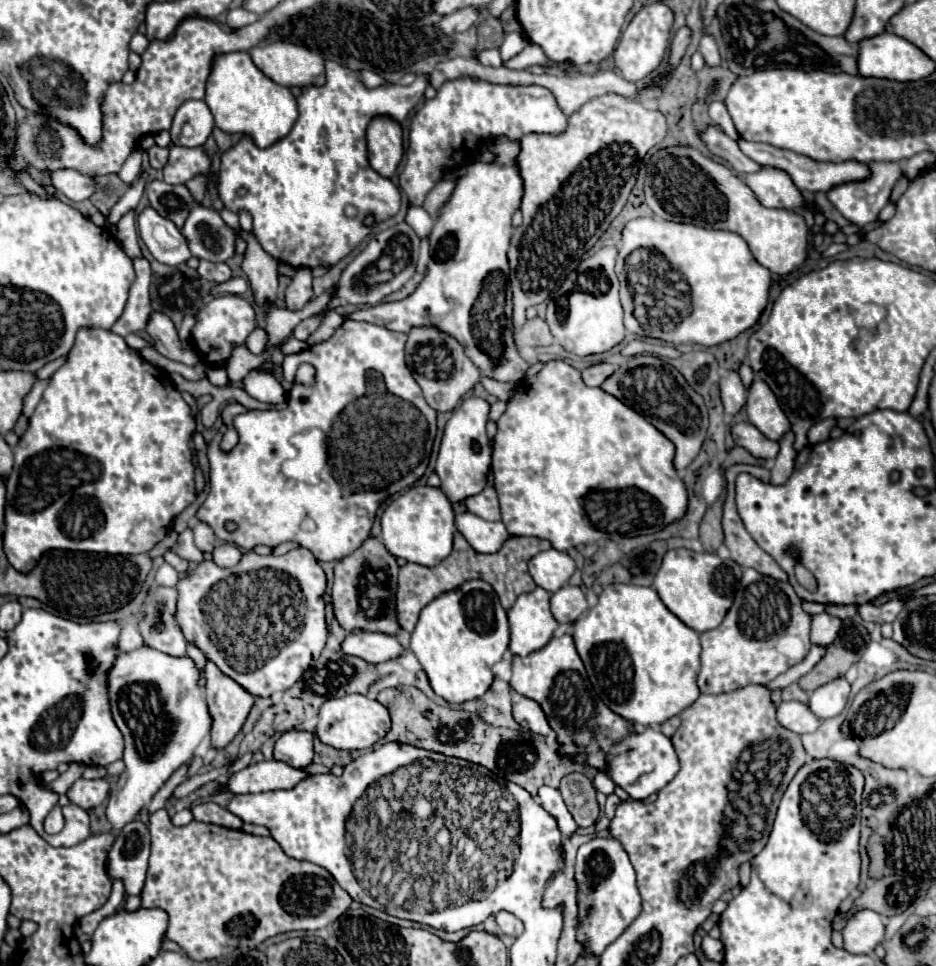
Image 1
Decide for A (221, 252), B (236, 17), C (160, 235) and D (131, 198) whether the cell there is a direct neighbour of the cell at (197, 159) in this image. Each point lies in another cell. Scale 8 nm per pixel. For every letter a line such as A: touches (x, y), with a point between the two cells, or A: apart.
A: touches (213, 208)
B: apart
C: apart
D: apart

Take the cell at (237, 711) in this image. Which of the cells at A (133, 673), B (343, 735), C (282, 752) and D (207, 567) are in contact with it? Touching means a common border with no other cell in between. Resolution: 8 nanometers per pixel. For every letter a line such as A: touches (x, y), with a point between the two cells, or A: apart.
A: touches (208, 709)
B: apart
C: apart
D: touches (231, 677)

